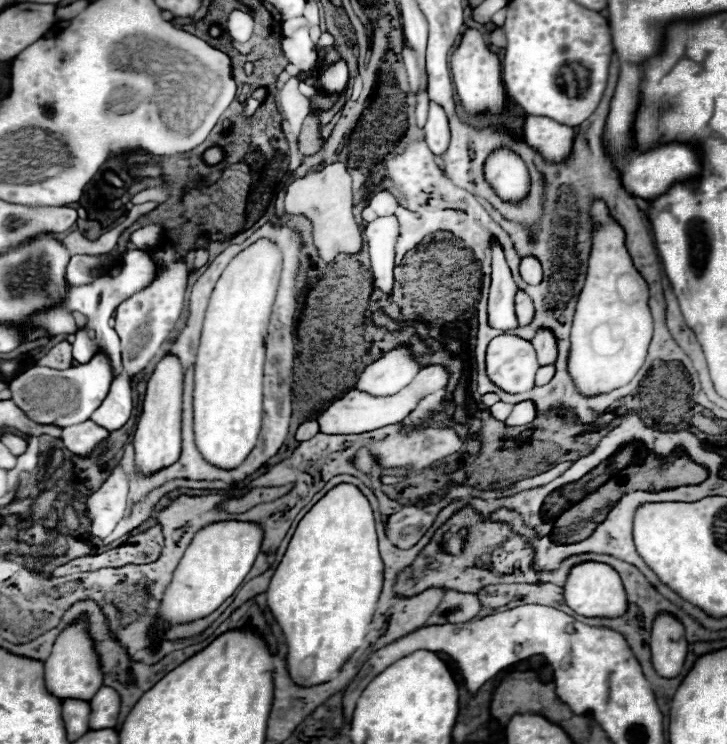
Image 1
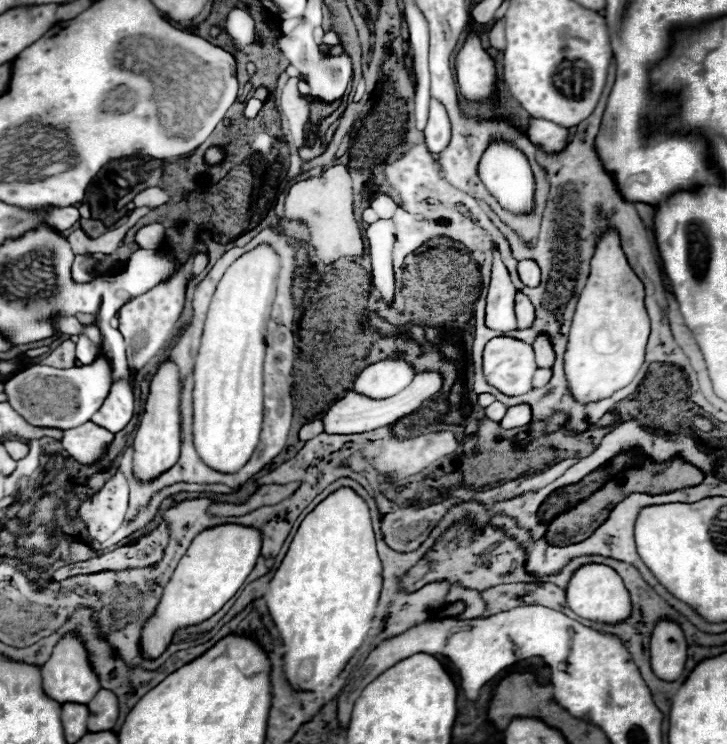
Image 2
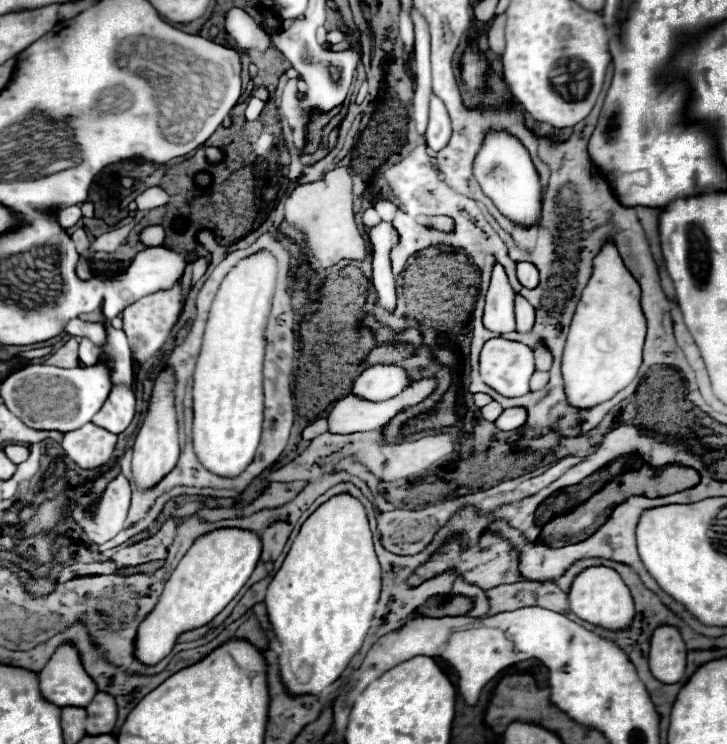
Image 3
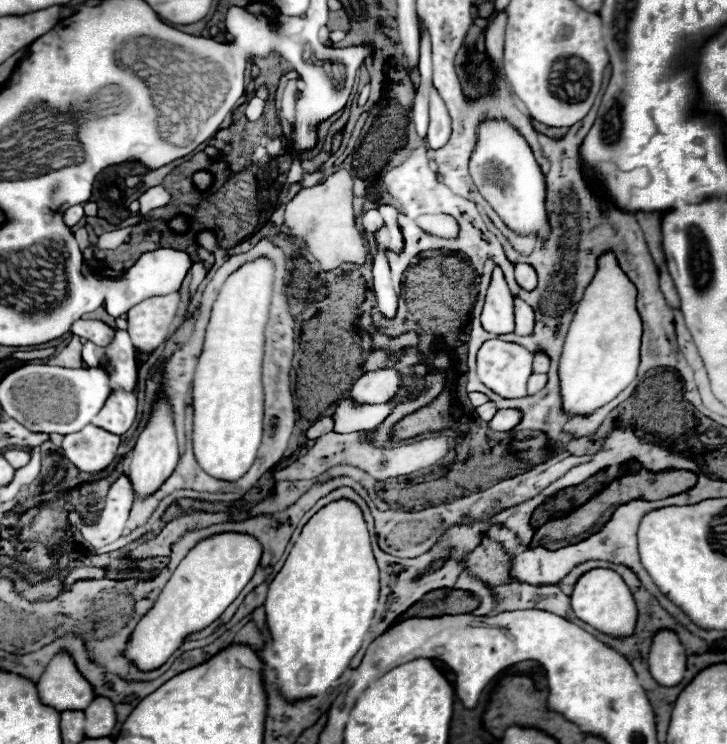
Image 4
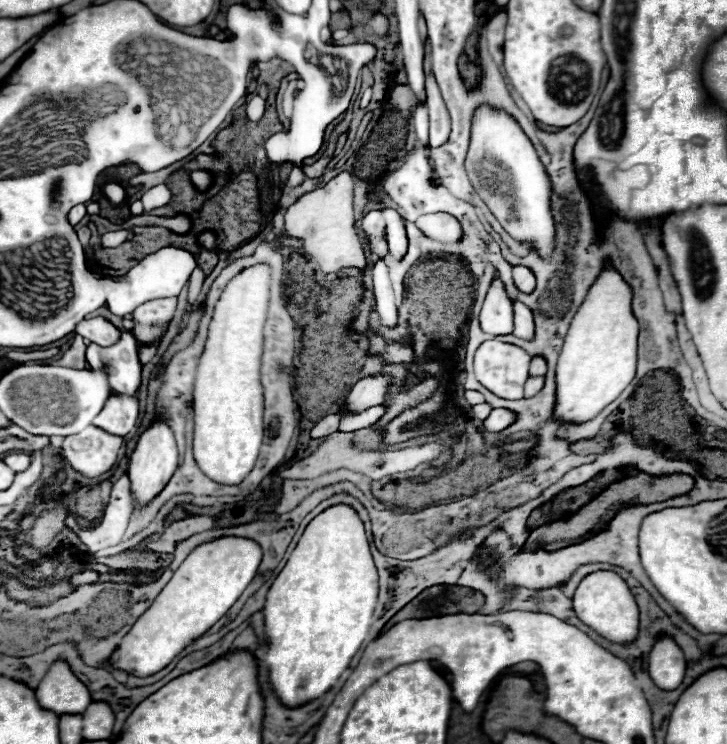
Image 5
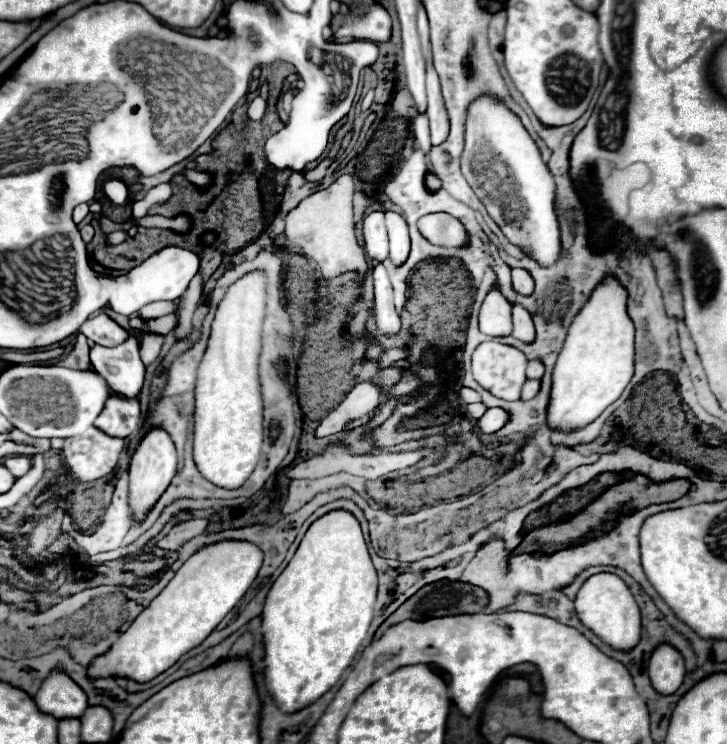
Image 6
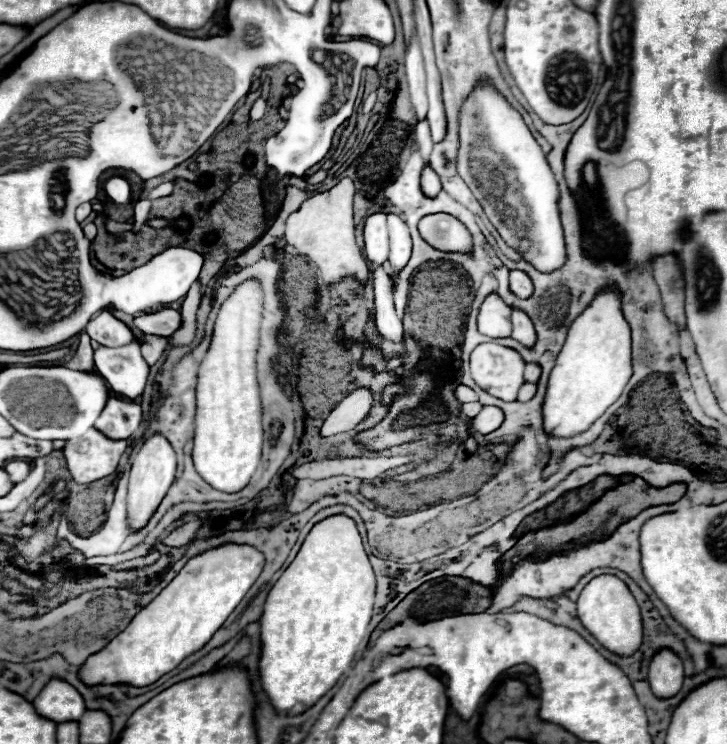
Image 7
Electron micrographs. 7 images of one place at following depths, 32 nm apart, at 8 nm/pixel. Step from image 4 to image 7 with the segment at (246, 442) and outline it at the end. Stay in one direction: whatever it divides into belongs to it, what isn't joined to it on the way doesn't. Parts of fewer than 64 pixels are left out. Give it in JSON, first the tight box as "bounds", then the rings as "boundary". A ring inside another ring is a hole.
{"bounds":[192,278,262,492],"boundary":[[[250,278],[240,282],[220,306],[208,352],[198,368],[192,460],[200,476],[222,492],[242,490],[256,472],[262,456],[262,402],[256,376],[262,308],[260,280]]]}

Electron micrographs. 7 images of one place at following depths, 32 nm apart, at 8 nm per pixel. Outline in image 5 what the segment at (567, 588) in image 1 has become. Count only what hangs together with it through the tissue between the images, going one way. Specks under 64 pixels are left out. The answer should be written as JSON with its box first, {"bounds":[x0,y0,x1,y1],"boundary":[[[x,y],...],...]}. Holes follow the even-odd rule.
{"bounds":[572,570,638,642],"boundary":[[[598,570],[588,574],[586,578],[582,578],[582,582],[578,584],[574,598],[572,598],[572,606],[576,616],[588,624],[590,628],[594,628],[600,636],[604,636],[610,642],[630,642],[636,638],[638,634],[638,606],[636,600],[630,592],[630,588],[624,584],[624,580],[620,576],[616,576],[616,572],[610,570]]]}

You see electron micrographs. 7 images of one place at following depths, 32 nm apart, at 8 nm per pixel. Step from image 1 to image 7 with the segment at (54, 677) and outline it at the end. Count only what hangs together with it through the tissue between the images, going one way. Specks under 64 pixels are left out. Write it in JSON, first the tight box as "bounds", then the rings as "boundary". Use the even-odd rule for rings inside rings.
{"bounds":[34,678,86,722],"boundary":[[[52,678],[36,696],[34,706],[40,716],[52,718],[54,722],[80,720],[86,710],[82,694],[64,678]]]}

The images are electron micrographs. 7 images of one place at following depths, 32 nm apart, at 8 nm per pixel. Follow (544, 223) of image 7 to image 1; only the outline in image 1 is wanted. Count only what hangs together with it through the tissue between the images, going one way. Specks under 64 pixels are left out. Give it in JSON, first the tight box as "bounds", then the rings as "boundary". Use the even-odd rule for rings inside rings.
{"bounds":[486,150,530,198],"boundary":[[[500,150],[486,162],[486,180],[502,198],[524,198],[530,188],[530,178],[518,154]]]}

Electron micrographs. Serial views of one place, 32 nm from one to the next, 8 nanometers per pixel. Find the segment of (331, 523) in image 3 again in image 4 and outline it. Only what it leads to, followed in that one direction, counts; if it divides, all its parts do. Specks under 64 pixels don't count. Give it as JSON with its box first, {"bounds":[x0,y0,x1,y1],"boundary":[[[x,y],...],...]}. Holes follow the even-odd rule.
{"bounds":[264,498,380,700],"boundary":[[[340,498],[340,500],[334,500],[334,502],[326,504],[304,524],[304,528],[302,528],[298,540],[294,542],[282,570],[272,580],[272,584],[268,588],[268,594],[266,594],[266,602],[264,602],[268,628],[270,628],[270,634],[272,634],[272,640],[274,640],[274,650],[276,650],[274,652],[276,680],[278,680],[278,686],[280,686],[280,692],[284,694],[284,698],[298,700],[298,698],[306,698],[306,696],[318,696],[324,690],[328,690],[342,676],[342,672],[348,668],[352,656],[360,650],[360,646],[362,646],[362,642],[368,634],[368,628],[372,624],[372,616],[374,616],[374,610],[376,610],[376,602],[378,602],[378,592],[380,592],[380,570],[378,570],[378,564],[376,564],[376,558],[374,558],[370,532],[368,532],[368,526],[366,526],[366,520],[364,520],[364,514],[362,514],[360,506],[352,500],[348,500],[348,498]]]}

